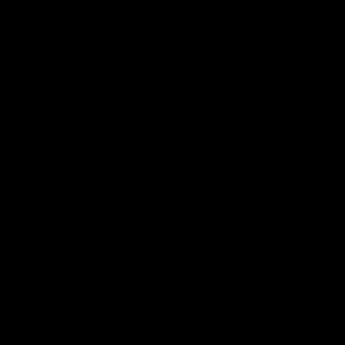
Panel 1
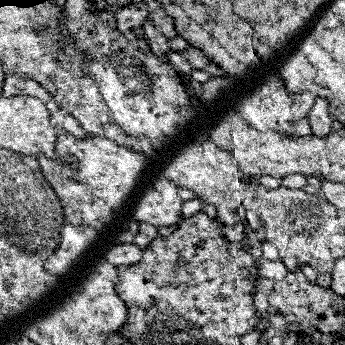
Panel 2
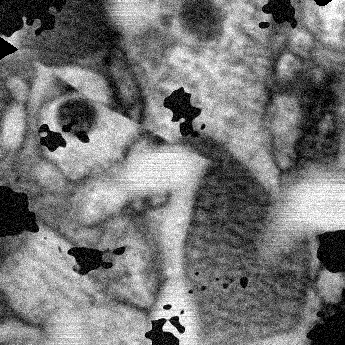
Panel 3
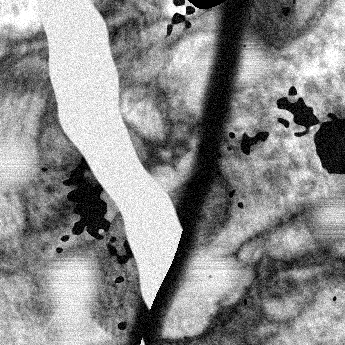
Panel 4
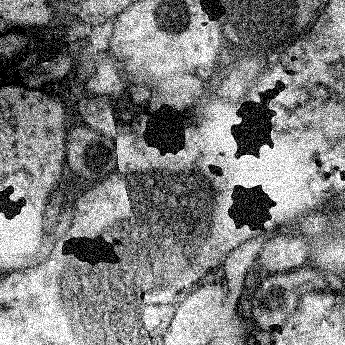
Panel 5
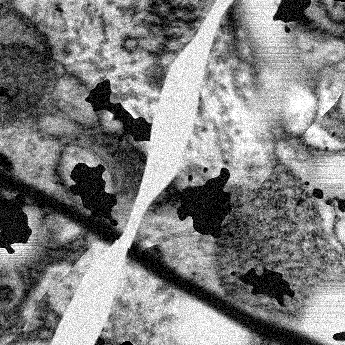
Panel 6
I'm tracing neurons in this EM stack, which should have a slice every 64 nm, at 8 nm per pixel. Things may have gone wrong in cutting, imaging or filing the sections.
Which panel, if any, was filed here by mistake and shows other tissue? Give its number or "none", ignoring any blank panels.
2

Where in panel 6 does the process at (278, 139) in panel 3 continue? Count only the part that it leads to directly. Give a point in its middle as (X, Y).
(298, 112)

